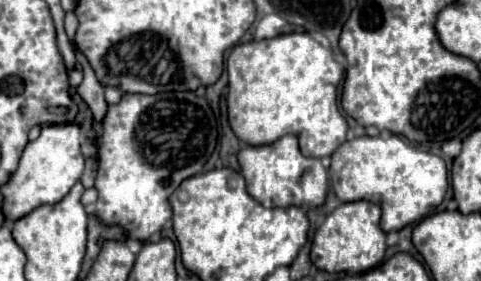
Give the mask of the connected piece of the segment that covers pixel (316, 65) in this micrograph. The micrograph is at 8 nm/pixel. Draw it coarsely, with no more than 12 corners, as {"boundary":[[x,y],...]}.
{"boundary":[[309,32],[237,45],[229,123],[249,143],[345,143],[343,65]]}

